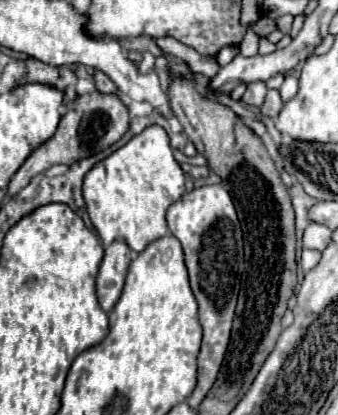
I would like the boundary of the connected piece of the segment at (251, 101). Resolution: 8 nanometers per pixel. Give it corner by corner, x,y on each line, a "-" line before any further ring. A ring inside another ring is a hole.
262,81
250,83
247,85
246,93
242,95
242,101
248,103
248,105
254,105
254,107
260,107
264,103
264,97
266,97
266,84

